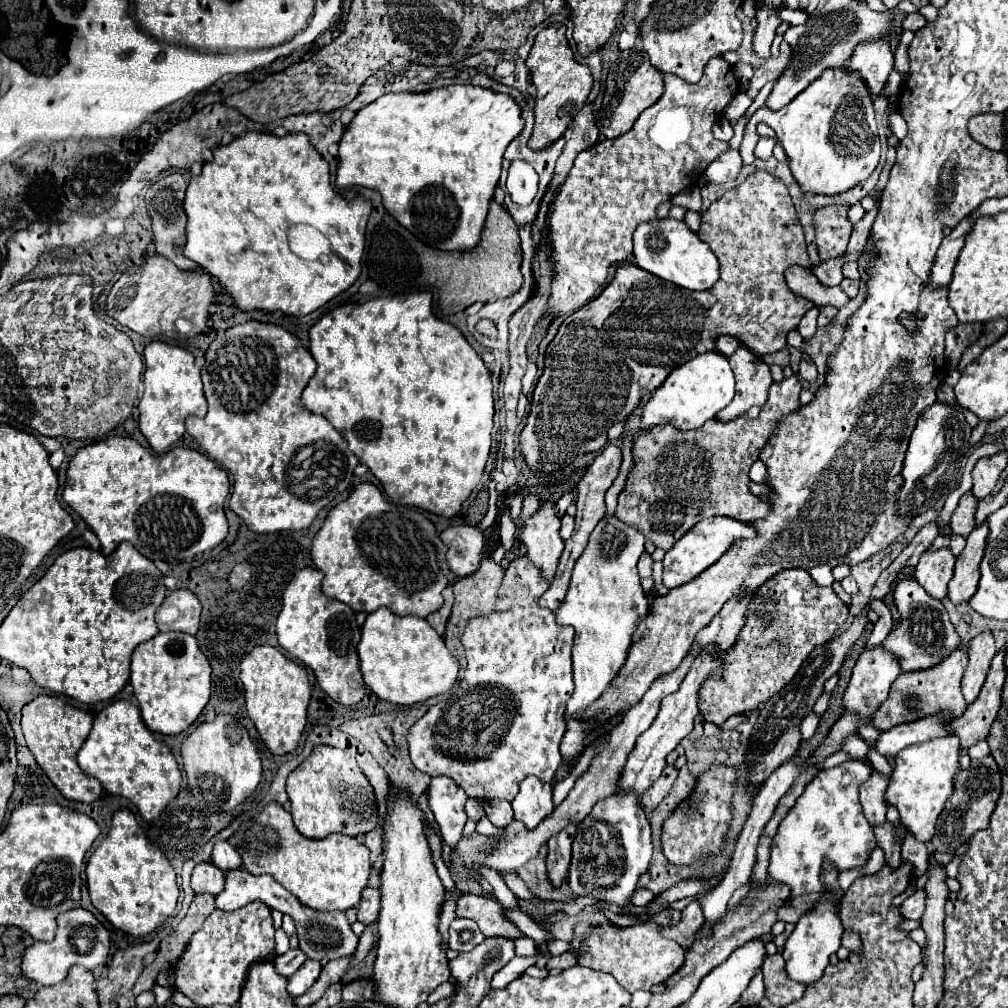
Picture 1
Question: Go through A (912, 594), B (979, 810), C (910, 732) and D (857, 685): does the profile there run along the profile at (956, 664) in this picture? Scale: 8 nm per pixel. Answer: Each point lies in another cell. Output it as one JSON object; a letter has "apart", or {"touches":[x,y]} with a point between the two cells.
{"A":{"touches":[933,666]},"B":"apart","C":{"touches":[916,720]},"D":{"touches":[887,695]}}

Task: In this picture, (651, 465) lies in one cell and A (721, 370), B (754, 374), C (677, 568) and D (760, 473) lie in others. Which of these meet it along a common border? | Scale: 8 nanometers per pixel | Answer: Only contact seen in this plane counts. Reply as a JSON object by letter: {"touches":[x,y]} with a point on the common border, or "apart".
{"A":{"touches":[676,427]},"B":{"touches":[730,420]},"C":{"touches":[704,519]},"D":{"touches":[749,468]}}

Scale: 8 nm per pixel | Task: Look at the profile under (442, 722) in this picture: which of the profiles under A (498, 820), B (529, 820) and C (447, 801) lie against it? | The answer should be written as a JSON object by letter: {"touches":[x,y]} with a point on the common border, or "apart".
{"A":{"touches":[497,798]},"B":{"touches":[524,778]},"C":{"touches":[454,782]}}

